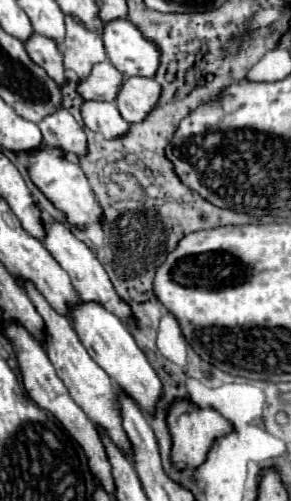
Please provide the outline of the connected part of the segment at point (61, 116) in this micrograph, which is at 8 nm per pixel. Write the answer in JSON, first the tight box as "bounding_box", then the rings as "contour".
{"bounding_box":[39,108,87,156],"contour":[[[65,108],[43,118],[39,122],[39,128],[43,132],[45,146],[59,148],[63,156],[69,156],[69,154],[85,156],[87,154],[87,136],[83,128],[77,124],[77,120]]]}

